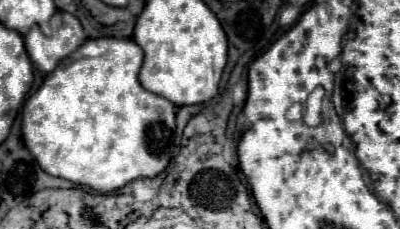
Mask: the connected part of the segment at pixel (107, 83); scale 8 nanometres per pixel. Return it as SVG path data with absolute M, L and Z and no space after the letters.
M99 37L99 39L87 39L79 49L75 49L67 59L63 59L53 73L47 75L43 85L25 101L23 121L21 121L25 147L31 151L35 161L43 167L43 171L47 171L49 175L67 179L75 185L91 187L93 191L99 191L99 193L111 193L111 191L117 191L117 187L125 187L127 183L131 183L135 179L143 179L143 177L151 179L151 177L157 177L161 171L165 171L165 167L169 165L169 161L173 157L173 133L175 133L175 111L177 111L177 107L171 101L167 101L165 97L153 95L141 87L141 83L139 83L141 65L143 65L143 51L133 39Z

